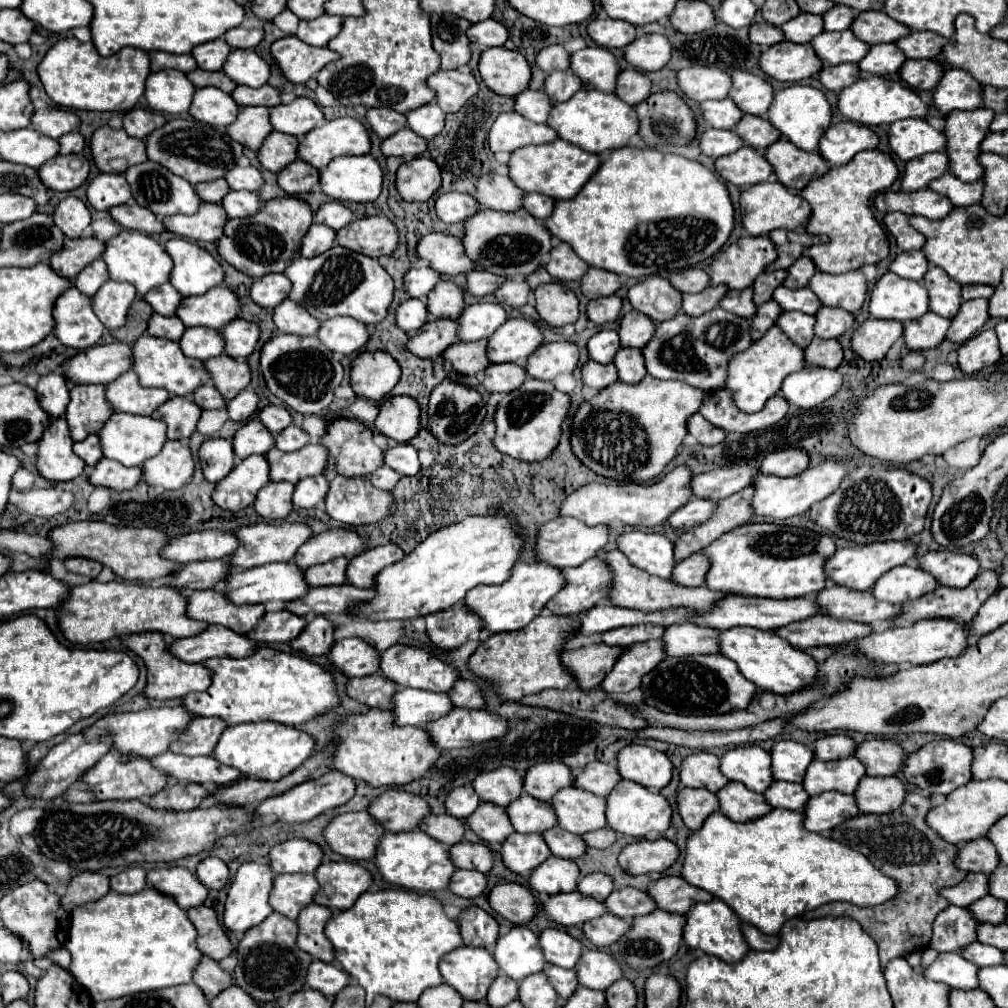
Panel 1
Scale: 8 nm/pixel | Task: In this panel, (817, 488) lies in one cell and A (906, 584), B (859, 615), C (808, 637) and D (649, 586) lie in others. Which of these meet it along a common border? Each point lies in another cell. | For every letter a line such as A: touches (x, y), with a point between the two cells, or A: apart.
A: apart
B: apart
C: apart
D: apart

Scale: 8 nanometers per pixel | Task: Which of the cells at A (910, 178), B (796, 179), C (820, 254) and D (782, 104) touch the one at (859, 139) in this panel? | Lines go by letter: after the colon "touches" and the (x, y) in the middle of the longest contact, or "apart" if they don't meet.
A: apart
B: touches (824, 159)
C: touches (853, 157)
D: touches (823, 134)

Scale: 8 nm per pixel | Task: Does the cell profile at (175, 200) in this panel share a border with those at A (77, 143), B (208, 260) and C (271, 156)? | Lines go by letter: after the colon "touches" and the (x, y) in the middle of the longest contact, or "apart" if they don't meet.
A: apart
B: apart
C: apart

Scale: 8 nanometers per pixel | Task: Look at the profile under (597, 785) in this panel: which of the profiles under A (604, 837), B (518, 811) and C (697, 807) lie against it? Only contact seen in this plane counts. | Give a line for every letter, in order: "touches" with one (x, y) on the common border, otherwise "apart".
A: apart
B: apart
C: apart

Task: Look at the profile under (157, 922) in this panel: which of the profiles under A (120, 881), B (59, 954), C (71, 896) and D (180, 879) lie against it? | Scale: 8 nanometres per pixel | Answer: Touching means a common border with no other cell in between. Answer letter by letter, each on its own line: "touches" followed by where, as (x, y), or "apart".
A: touches (128, 893)
B: touches (70, 955)
C: touches (91, 901)
D: touches (170, 896)

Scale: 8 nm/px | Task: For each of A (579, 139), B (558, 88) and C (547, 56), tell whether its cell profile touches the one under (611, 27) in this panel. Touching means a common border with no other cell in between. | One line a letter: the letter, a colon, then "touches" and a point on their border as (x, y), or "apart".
A: apart
B: apart
C: apart

